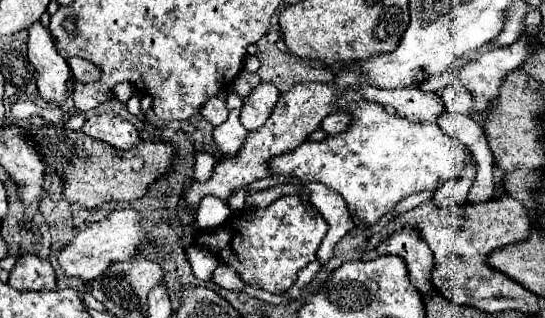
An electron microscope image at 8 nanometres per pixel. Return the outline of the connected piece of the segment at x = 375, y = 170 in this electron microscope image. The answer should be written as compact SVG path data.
M351 102L349 110L351 114L351 124L345 132L335 134L325 138L323 142L315 144L301 144L297 150L291 154L285 154L285 158L277 156L271 162L273 174L289 174L297 176L301 182L321 182L333 190L337 190L347 206L353 218L365 220L369 226L375 226L377 220L389 212L407 196L421 192L421 190L435 190L443 182L449 182L457 176L457 172L463 170L465 166L465 156L469 156L467 146L463 146L459 140L453 136L445 134L437 124L417 124L409 122L407 118L401 116L391 116L383 110L383 106L373 104L373 102Z

